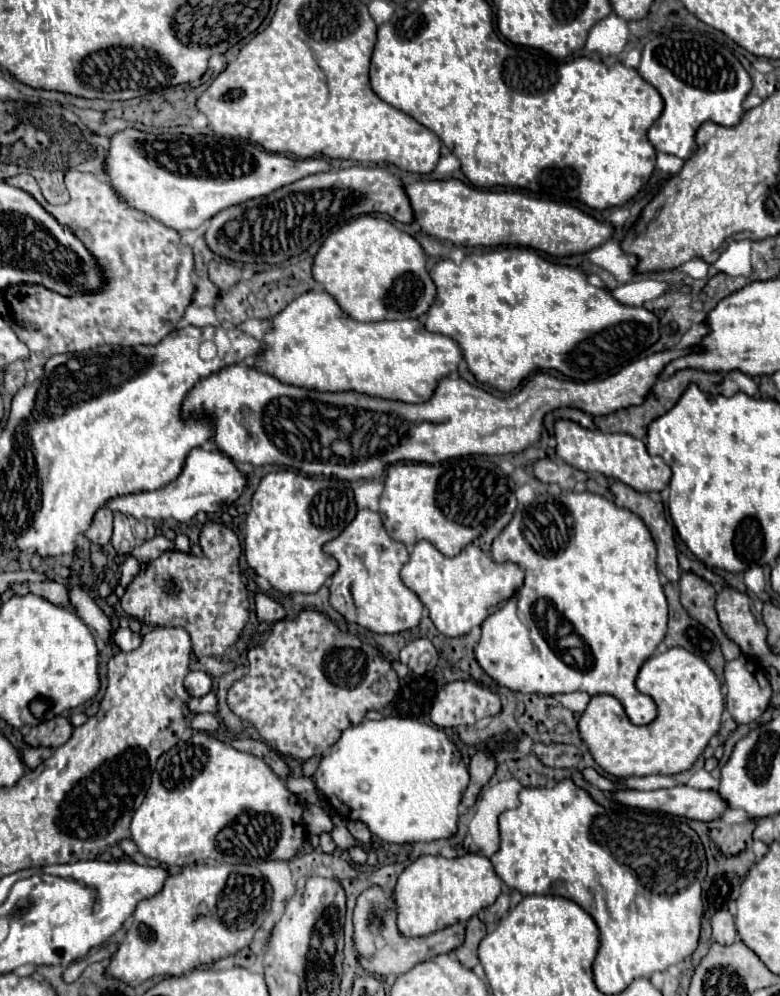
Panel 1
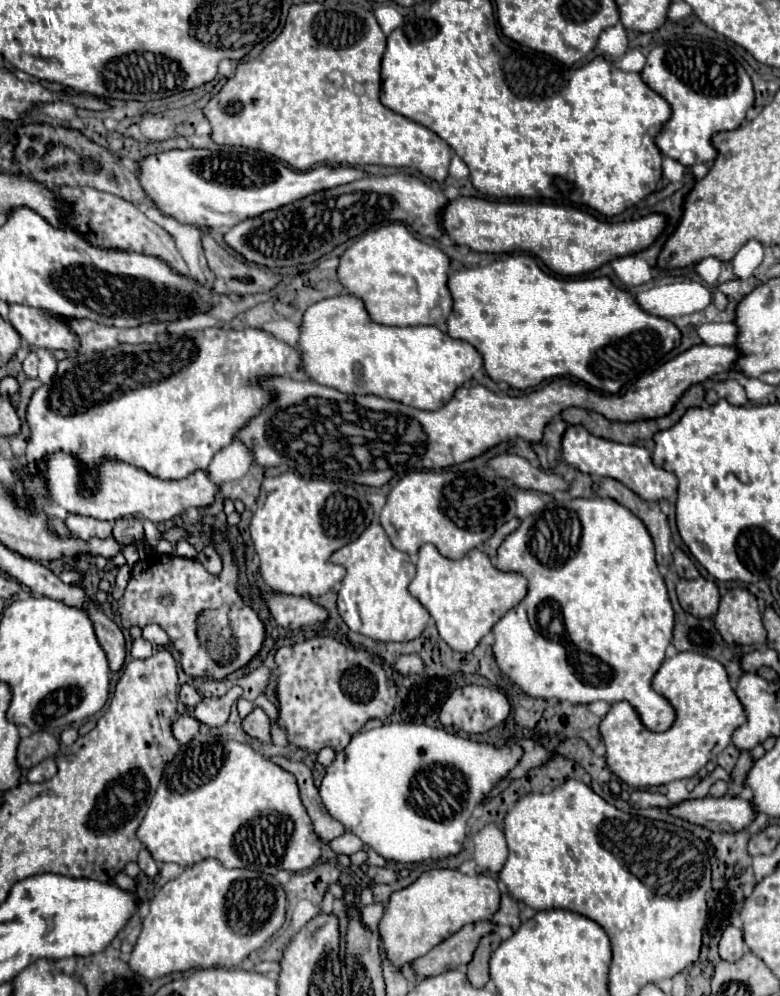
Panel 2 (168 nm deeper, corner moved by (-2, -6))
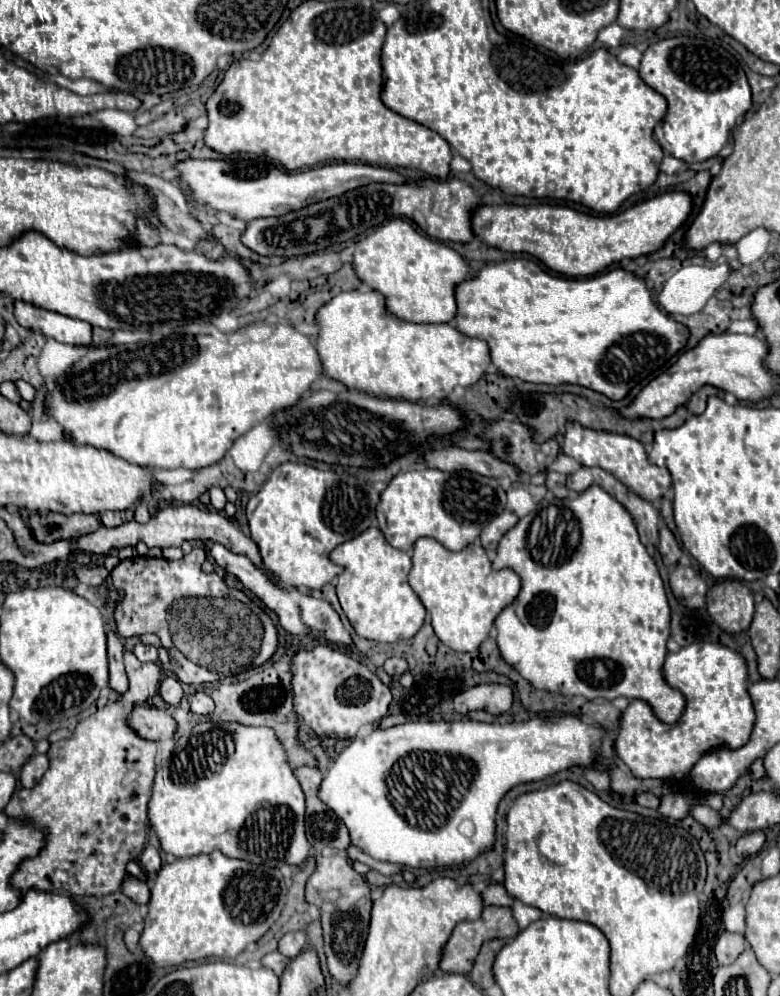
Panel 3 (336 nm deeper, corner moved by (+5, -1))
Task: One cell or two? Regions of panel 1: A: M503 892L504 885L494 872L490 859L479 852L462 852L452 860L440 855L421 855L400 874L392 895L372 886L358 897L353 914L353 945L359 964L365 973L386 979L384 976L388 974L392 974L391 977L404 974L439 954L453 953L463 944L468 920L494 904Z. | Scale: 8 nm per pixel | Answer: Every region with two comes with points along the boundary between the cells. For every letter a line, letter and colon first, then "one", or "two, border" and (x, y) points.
A: two, border (392, 895), (397, 929), (404, 936), (422, 937), (447, 925), (466, 923)

